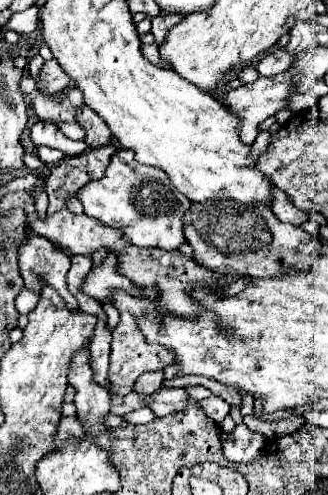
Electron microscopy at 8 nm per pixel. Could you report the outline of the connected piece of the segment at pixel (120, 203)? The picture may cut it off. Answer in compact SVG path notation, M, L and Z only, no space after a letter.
M118 150L106 170L106 176L82 188L78 198L88 216L122 230L124 240L134 246L178 250L186 242L182 216L190 210L192 202L170 186L170 180L162 170L136 162L132 150Z

